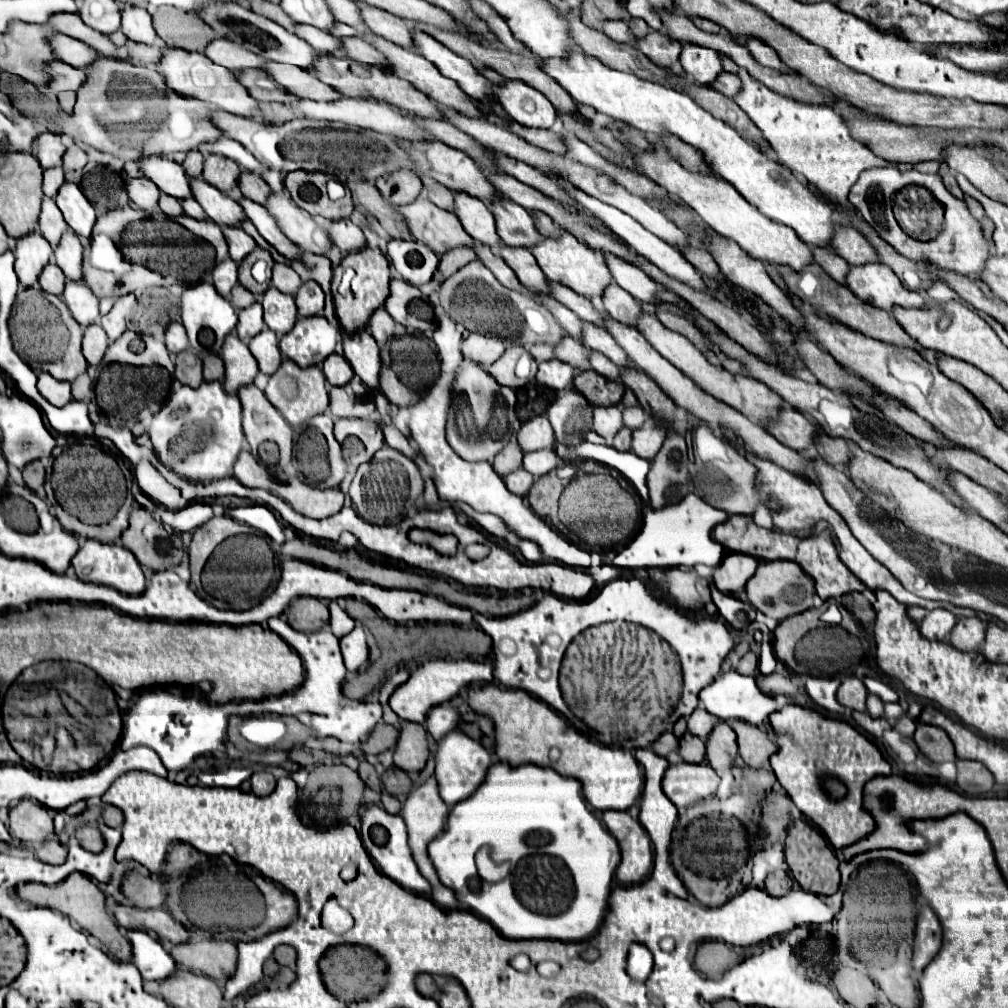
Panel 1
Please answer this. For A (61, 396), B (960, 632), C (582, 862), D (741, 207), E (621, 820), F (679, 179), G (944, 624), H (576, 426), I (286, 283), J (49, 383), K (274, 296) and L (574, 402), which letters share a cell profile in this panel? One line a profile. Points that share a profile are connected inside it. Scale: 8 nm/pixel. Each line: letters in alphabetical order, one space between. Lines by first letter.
A J
B
C
D F
E
G
H L
I
K

